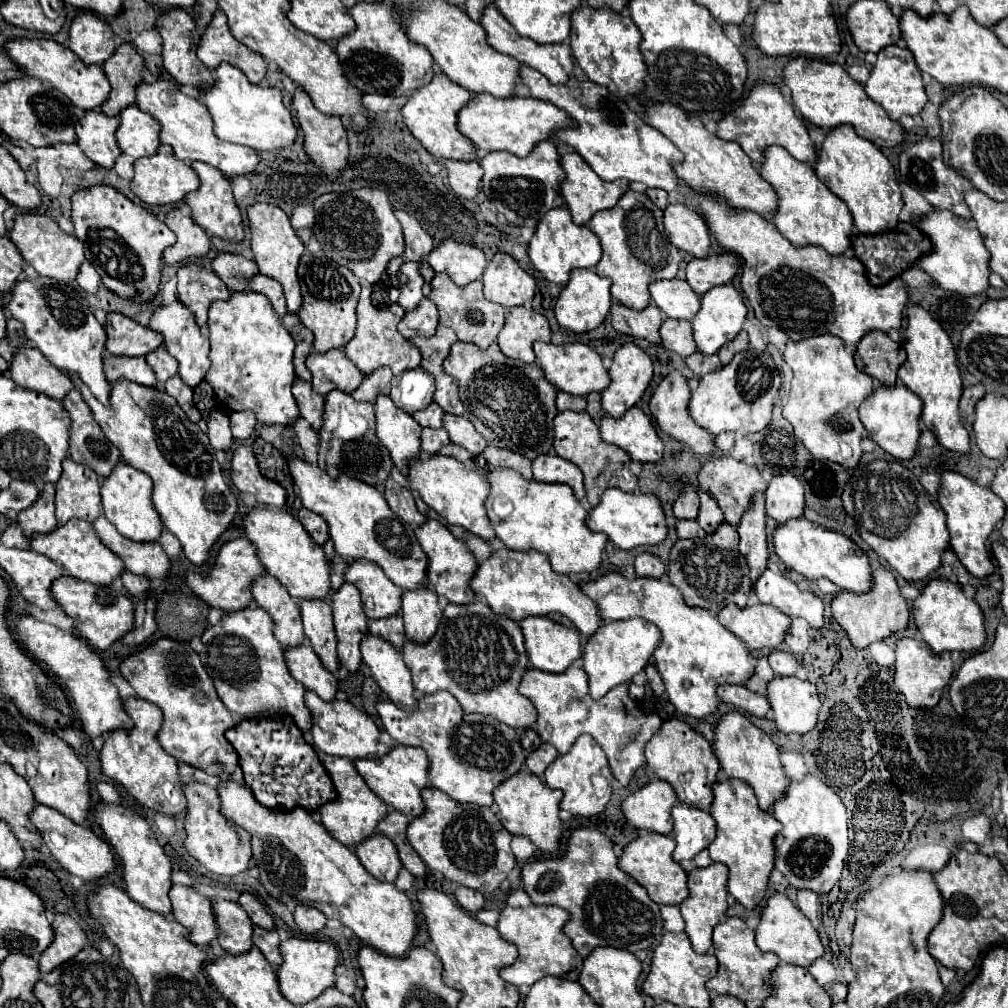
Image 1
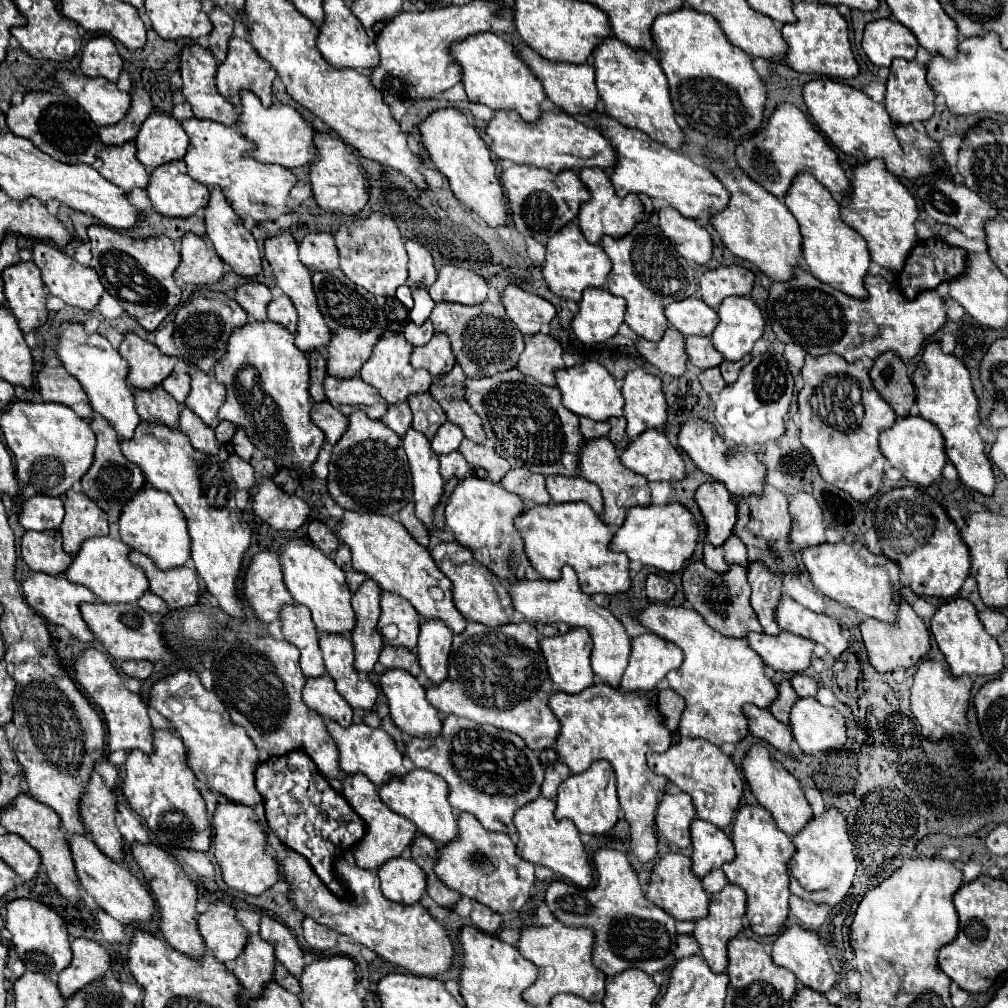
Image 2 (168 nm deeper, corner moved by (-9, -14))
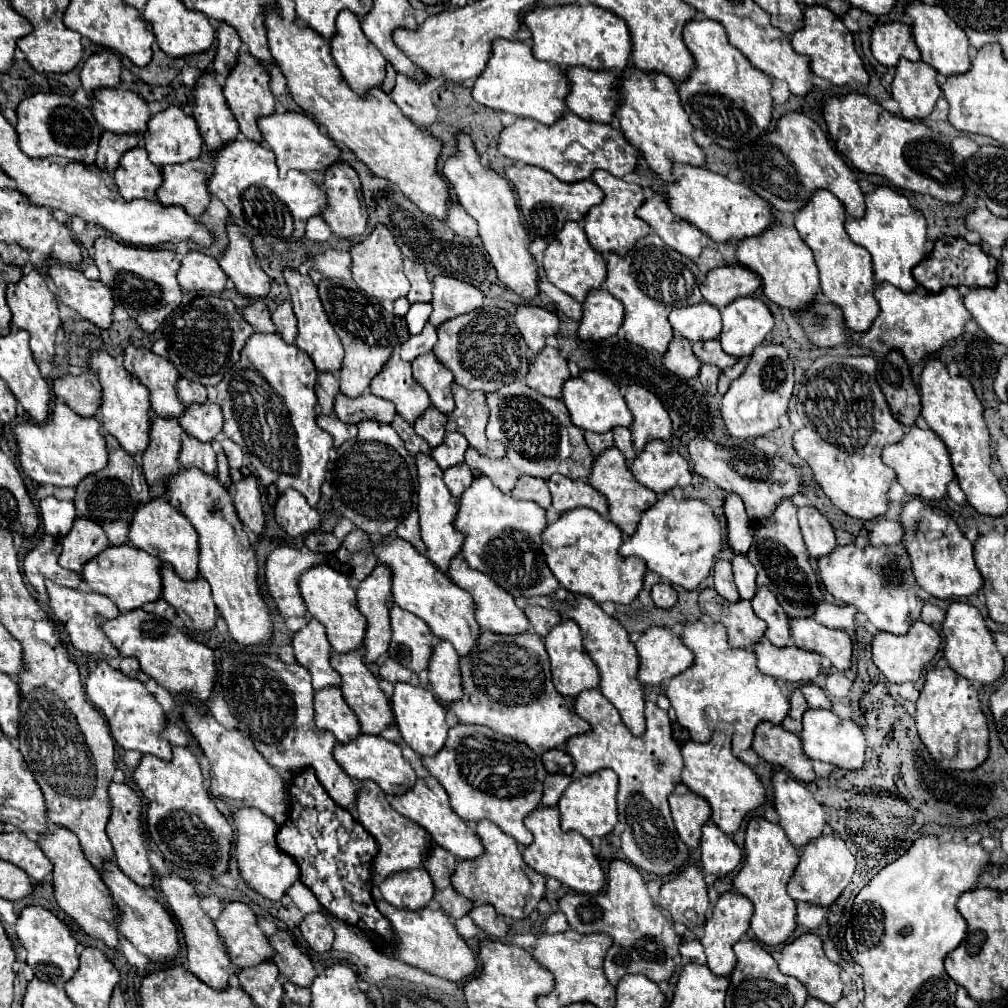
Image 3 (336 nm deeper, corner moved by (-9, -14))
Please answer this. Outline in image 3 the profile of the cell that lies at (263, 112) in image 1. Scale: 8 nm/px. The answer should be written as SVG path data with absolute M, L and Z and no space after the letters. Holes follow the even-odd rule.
M273 112L271 116L261 116L257 122L265 144L275 152L275 162L281 174L285 174L287 170L325 170L339 160L339 148L333 144L333 140L321 134L315 120L301 112Z

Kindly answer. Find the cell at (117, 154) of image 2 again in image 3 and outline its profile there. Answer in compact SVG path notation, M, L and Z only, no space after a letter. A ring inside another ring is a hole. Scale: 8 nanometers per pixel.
M137 146L121 156L113 180L125 200L155 198L155 190L161 184L161 170L151 164L147 152Z

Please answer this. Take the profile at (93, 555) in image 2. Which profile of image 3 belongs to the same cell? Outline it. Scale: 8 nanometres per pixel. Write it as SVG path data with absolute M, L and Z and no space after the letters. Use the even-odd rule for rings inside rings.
M111 544L95 558L83 564L81 580L91 590L111 598L117 604L119 612L127 612L161 596L161 560L131 544L119 544L119 546Z

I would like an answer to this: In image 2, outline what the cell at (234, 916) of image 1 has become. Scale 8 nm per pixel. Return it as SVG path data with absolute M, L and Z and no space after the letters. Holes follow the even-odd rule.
M251 934L243 954L235 960L235 978L257 998L265 986L273 980L275 952L271 944L261 940L259 934Z

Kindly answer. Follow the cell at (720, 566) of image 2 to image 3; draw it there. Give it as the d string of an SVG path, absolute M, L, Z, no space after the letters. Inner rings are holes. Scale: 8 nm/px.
M717 560L715 562L715 590L719 592L719 596L723 596L729 602L739 600L737 588L733 584L733 576L731 576L731 562L729 560Z

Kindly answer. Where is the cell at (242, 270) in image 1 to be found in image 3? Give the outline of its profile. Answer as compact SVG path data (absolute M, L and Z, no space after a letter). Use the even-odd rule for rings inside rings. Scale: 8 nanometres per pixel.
M255 300L251 306L243 308L243 318L255 328L255 332L275 332L265 300Z

